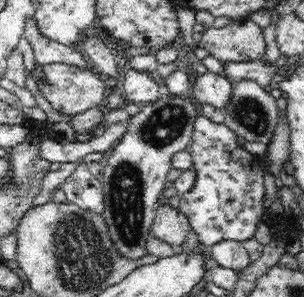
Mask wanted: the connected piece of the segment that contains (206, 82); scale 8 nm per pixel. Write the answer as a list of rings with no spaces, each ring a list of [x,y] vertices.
[[[207,72],[197,77],[193,97],[201,105],[206,103],[224,110],[228,106],[233,89],[234,85],[225,76]]]

